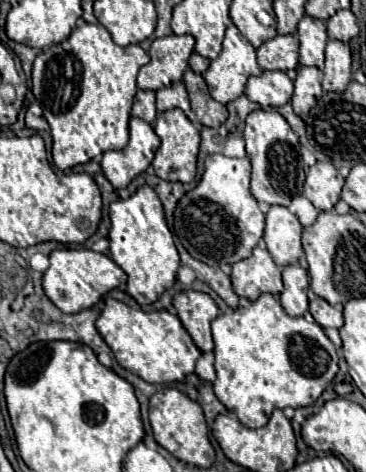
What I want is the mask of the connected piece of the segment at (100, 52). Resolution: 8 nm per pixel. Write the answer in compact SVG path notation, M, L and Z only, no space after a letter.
M85 25L75 27L63 43L43 49L33 63L31 91L43 107L53 137L53 163L61 171L127 145L137 69L149 63L139 45L119 47L103 25Z

